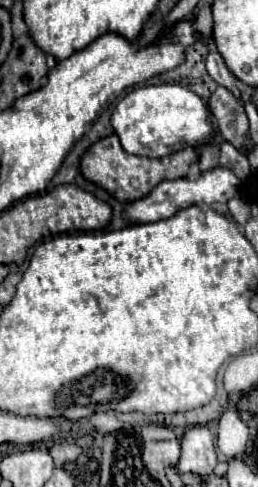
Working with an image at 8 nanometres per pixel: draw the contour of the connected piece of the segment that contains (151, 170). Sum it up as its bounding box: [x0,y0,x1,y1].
[80,135,196,203]

